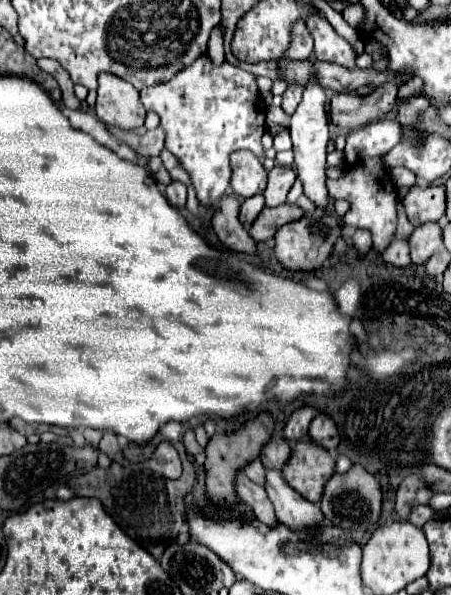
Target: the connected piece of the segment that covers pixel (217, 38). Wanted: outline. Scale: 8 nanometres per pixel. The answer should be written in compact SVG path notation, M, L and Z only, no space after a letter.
M217 25L211 31L211 39L209 39L207 53L211 55L213 63L223 63L223 59L225 59L225 55L223 55L223 25Z

